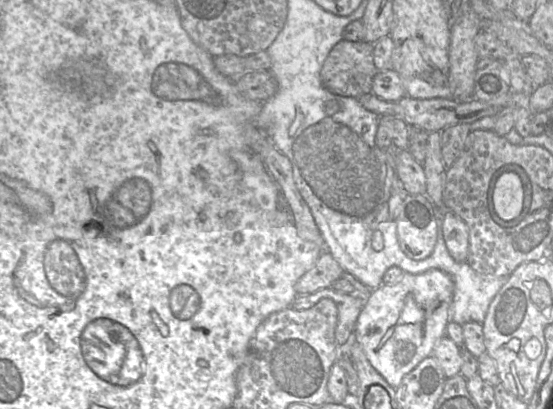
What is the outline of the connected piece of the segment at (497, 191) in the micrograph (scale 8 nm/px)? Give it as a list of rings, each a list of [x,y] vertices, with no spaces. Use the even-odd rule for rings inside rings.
[[[507,171],[496,180],[493,188],[488,188],[487,204],[490,215],[504,222],[516,219],[523,211],[524,190],[517,173]]]

